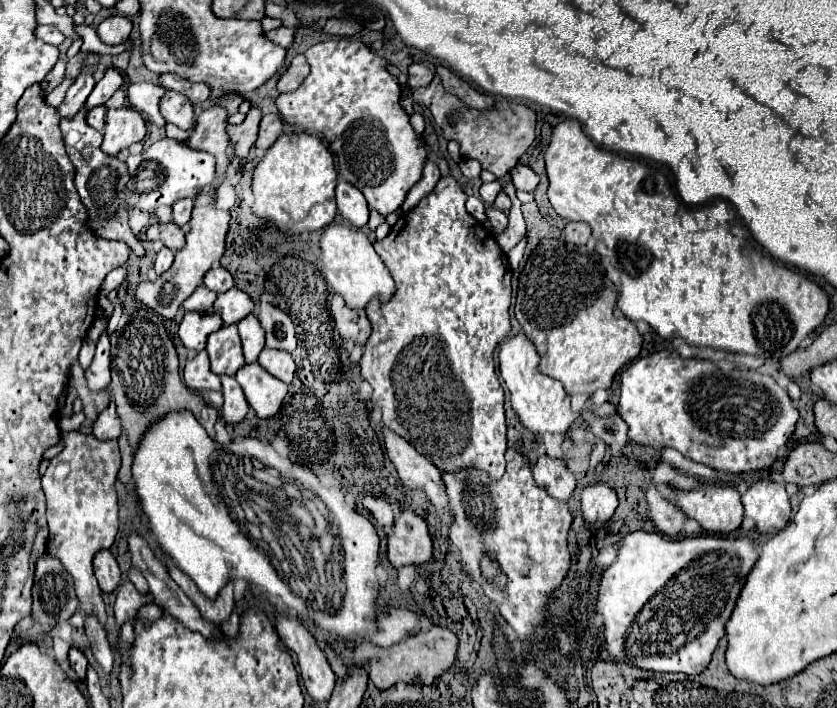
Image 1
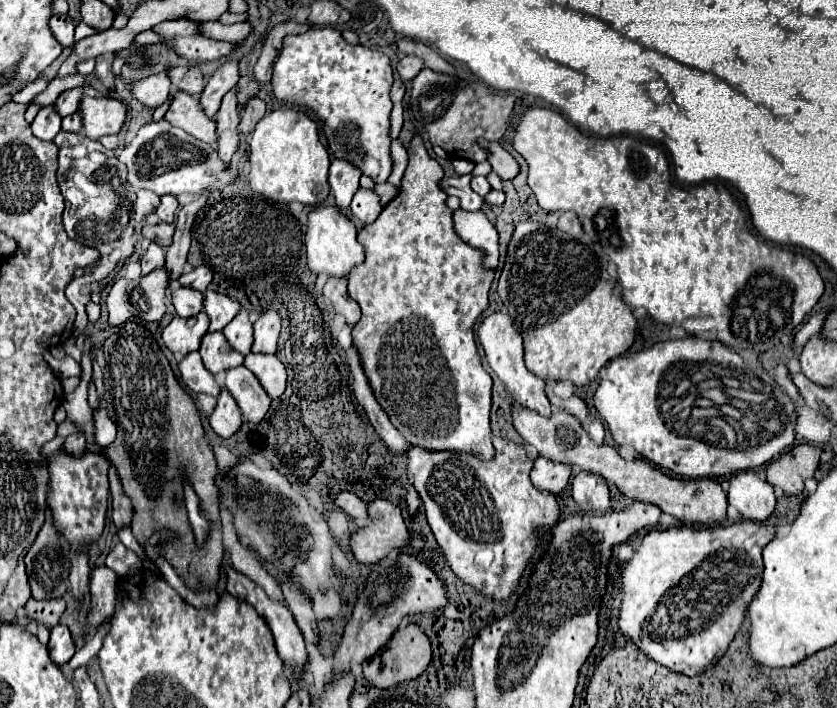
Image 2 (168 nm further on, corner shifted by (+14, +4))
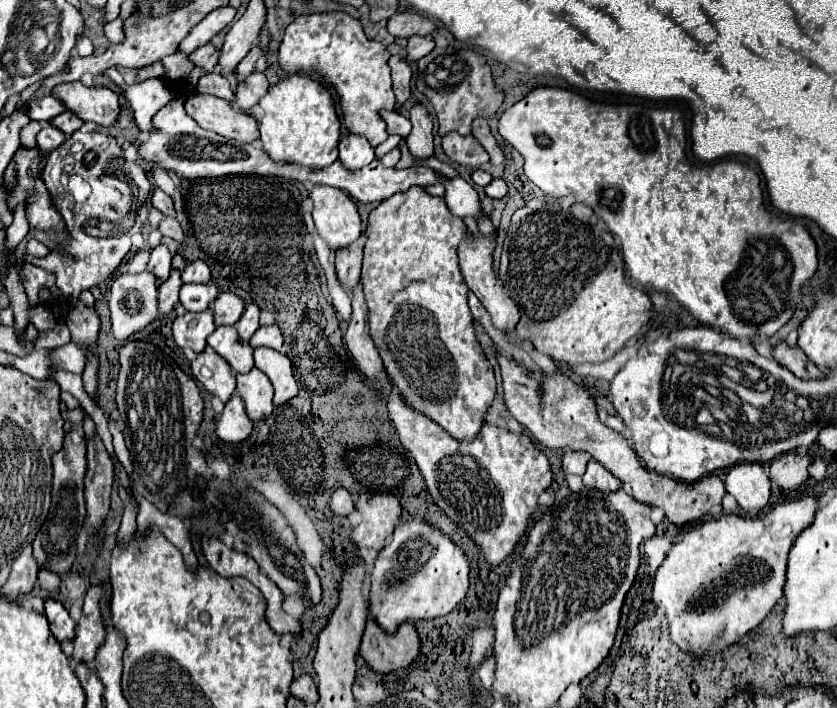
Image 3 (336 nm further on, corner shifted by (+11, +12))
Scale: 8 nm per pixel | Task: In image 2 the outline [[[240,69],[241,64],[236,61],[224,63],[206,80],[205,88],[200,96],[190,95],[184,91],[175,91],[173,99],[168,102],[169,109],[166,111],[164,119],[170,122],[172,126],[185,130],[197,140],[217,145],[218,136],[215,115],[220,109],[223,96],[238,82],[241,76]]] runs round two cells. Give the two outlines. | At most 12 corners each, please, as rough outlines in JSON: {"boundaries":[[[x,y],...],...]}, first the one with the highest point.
{"boundaries":[[[226,62],[206,80],[199,101],[215,117],[238,82],[240,63]],[[175,91],[164,116],[197,140],[217,145],[216,119],[199,96]]]}

